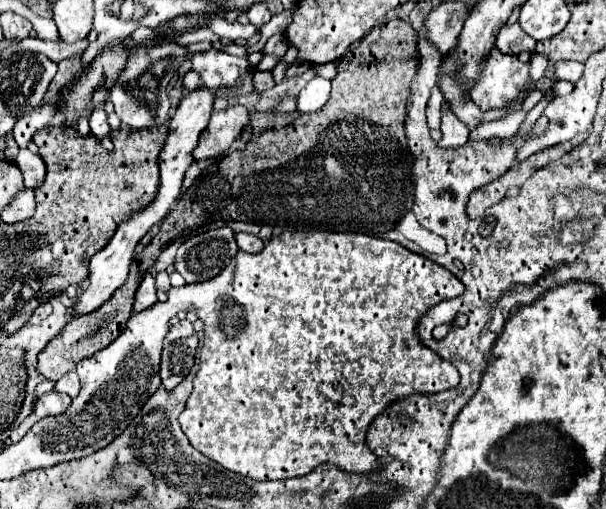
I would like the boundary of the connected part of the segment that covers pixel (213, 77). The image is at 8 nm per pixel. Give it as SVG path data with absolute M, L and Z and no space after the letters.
M211 48L205 52L191 54L189 60L191 60L191 70L199 72L201 90L213 90L231 84L241 84L237 94L247 94L253 90L253 86L249 86L253 70L249 70L247 58L231 56L223 50Z

